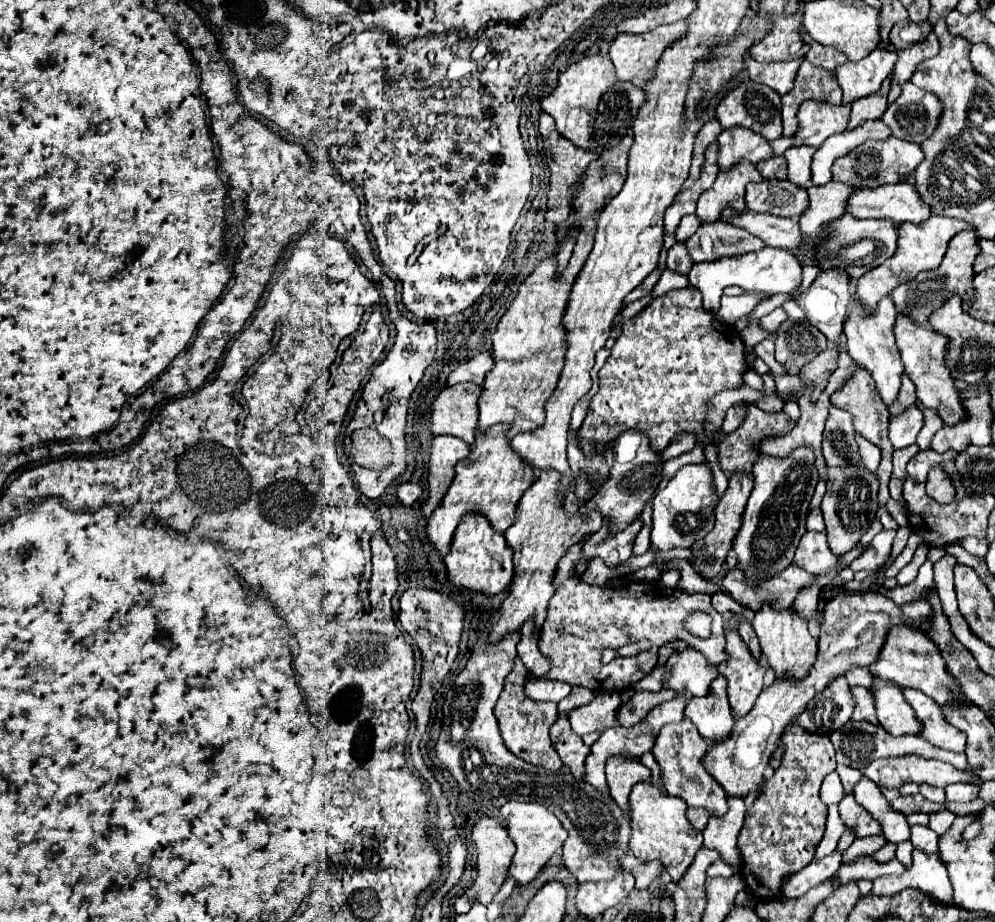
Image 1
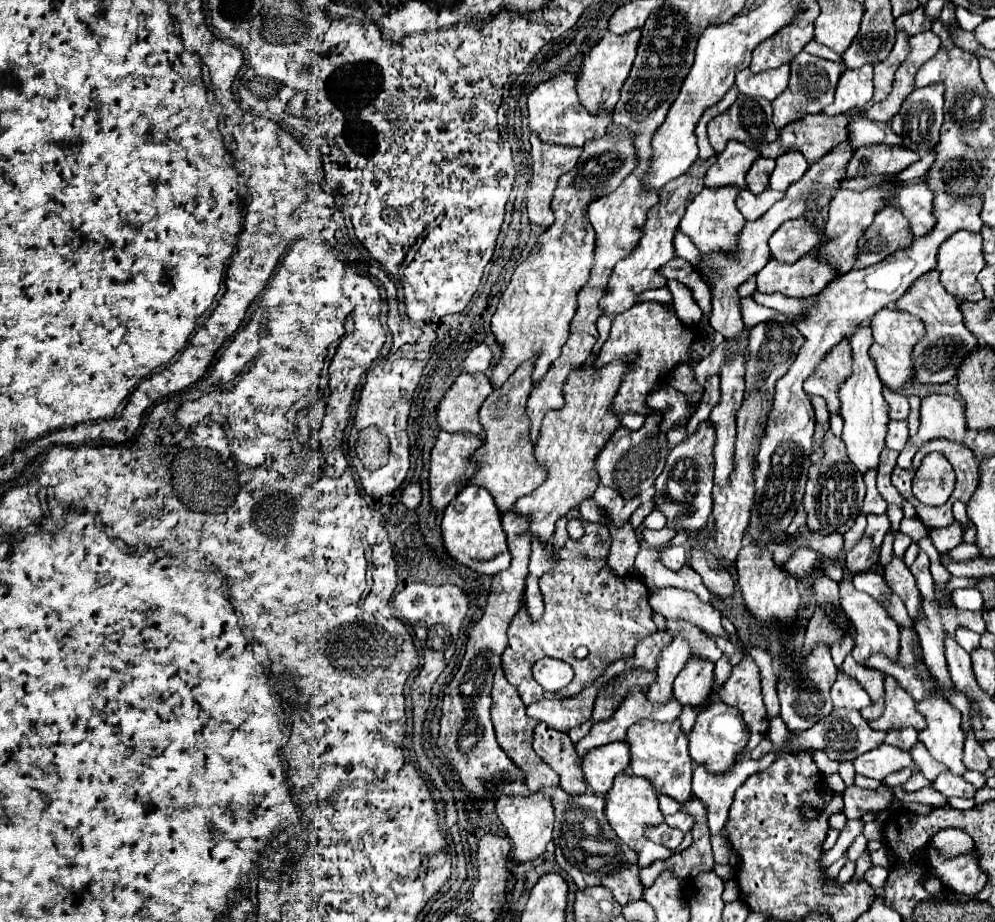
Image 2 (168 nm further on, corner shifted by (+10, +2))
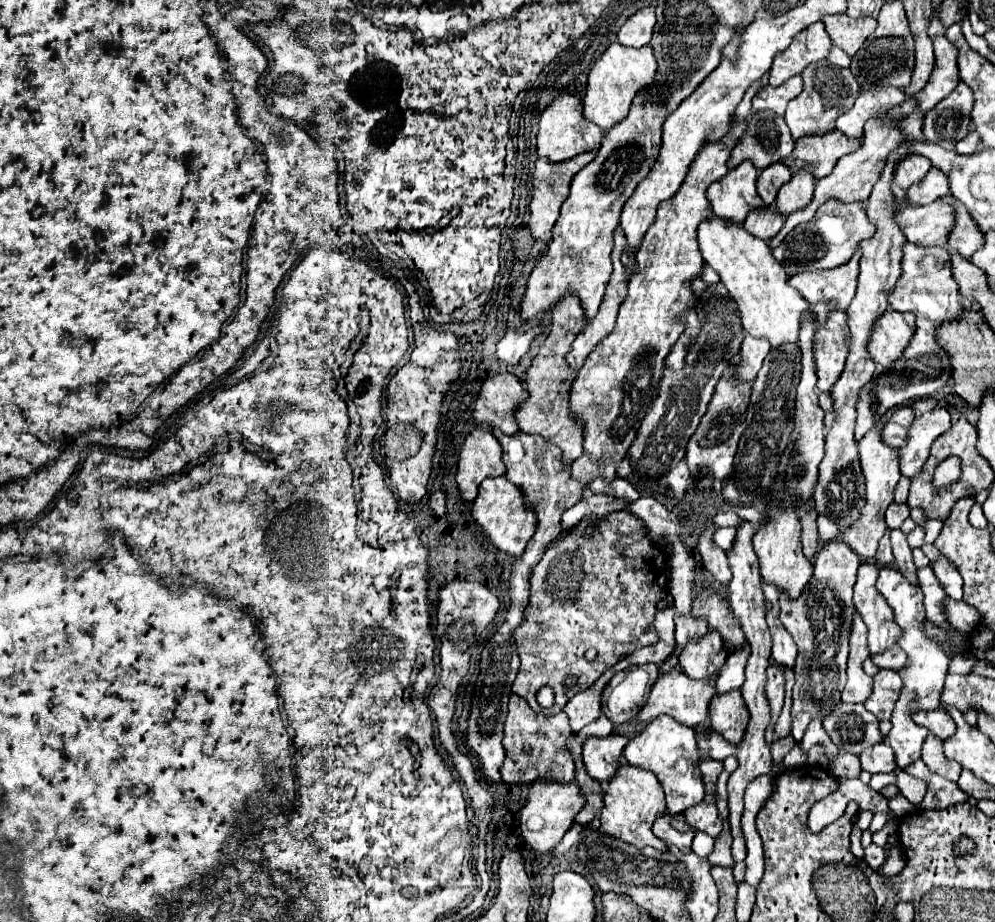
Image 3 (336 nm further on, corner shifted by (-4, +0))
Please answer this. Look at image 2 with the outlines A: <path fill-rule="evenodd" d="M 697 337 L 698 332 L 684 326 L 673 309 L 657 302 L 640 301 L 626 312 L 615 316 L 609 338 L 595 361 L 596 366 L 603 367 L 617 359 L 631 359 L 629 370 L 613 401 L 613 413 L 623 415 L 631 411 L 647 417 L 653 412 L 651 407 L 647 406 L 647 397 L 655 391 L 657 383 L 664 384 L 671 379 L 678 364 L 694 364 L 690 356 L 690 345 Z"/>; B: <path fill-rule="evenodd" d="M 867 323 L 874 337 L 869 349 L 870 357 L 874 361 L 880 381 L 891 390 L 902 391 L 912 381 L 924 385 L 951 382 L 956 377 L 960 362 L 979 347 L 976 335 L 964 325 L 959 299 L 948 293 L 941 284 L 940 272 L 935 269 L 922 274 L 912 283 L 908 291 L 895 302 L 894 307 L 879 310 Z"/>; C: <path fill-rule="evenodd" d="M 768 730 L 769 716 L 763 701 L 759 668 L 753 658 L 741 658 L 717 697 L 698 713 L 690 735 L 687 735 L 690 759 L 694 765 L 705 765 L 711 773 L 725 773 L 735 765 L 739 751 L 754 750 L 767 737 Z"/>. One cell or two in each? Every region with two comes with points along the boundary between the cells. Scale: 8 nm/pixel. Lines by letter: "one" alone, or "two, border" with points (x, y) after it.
A: one
B: two, border (893, 307), (908, 311), (923, 323), (923, 335), (911, 350), (913, 380)
C: two, border (716, 697), (739, 711), (747, 727), (746, 748)

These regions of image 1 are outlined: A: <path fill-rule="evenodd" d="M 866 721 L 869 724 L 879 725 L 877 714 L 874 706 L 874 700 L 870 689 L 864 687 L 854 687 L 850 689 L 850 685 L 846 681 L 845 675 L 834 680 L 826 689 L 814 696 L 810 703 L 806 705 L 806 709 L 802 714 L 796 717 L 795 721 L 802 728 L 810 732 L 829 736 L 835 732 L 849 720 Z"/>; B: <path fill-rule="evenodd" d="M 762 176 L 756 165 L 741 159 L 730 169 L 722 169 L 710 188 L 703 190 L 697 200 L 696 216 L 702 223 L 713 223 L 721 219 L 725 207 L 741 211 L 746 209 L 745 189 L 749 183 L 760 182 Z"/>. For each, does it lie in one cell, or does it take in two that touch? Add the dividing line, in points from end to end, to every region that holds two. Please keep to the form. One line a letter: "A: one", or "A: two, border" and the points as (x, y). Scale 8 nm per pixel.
A: two, border (851, 689), (850, 691), (854, 699), (851, 718)
B: one

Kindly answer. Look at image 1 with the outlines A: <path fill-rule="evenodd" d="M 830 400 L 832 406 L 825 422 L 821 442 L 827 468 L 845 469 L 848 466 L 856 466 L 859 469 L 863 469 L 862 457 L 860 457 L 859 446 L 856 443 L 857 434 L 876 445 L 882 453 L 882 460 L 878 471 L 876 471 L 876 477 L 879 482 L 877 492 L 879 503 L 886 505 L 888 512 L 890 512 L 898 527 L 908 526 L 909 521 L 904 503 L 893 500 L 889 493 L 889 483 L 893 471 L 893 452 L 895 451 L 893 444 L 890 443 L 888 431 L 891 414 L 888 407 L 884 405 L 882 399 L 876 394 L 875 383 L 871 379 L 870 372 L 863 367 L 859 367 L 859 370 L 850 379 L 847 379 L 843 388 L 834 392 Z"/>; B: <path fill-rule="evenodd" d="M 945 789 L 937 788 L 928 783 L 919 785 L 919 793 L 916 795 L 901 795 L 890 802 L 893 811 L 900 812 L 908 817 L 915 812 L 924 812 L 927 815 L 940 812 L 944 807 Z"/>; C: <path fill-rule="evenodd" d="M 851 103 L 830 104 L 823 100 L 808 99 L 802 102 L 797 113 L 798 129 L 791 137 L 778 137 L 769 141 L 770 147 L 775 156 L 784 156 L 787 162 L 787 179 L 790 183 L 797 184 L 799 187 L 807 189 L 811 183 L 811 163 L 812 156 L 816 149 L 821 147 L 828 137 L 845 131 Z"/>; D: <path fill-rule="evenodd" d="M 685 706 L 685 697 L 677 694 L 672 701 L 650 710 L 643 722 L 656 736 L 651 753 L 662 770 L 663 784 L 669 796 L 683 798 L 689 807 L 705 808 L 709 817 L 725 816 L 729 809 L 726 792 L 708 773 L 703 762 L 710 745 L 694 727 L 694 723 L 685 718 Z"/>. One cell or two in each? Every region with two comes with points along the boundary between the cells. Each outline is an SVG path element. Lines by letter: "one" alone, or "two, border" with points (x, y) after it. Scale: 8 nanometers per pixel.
A: two, border (832, 405), (845, 409), (849, 413), (852, 417), (853, 428), (857, 433)
B: two, border (918, 793), (921, 793), (931, 801), (941, 803)
C: two, border (815, 149), (804, 144), (791, 145), (783, 152), (783, 155)
D: two, border (684, 718), (679, 722), (665, 725), (656, 736)

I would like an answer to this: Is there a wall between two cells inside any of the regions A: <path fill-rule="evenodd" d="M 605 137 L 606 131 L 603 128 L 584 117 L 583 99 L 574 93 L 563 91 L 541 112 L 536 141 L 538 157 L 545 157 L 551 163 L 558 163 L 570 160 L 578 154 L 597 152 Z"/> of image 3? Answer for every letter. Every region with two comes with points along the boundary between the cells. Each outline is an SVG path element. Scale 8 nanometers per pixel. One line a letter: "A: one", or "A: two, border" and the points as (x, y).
A: one

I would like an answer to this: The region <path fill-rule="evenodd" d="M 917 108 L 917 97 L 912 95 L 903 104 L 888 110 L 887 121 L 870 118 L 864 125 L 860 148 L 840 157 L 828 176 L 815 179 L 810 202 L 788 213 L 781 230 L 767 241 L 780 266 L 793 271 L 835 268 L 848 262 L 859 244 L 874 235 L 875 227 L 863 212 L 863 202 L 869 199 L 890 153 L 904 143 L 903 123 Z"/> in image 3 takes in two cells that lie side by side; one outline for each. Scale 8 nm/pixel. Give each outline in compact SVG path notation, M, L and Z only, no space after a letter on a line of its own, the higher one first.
M912 95L903 104L898 104L895 108L888 110L887 121L870 118L864 125L860 148L840 157L836 167L828 176L815 179L815 190L813 195L811 195L810 202L803 208L794 209L793 212L788 213L781 230L776 235L771 236L770 240L767 241L771 251L778 248L790 231L794 230L800 223L811 222L815 215L817 215L818 208L827 202L827 200L836 200L837 202L842 202L842 204L851 204L853 202L863 203L867 201L874 185L878 182L879 176L881 176L882 170L886 167L888 156L892 151L897 150L898 146L904 143L905 133L903 131L903 123L912 113L917 111L917 108L917 97Z
M827 200L811 222L800 223L786 236L782 244L772 251L780 266L798 270L830 269L848 262L859 249L859 244L874 235L875 227L863 212L863 203L842 204Z

